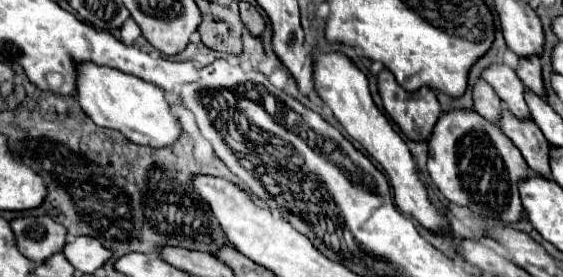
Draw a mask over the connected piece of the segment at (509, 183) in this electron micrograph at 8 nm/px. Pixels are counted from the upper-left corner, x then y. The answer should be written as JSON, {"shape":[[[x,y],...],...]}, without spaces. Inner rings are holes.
{"shape":[[[449,111],[441,115],[429,139],[429,157],[433,159],[433,161],[427,161],[429,177],[451,203],[469,207],[481,219],[491,219],[491,221],[517,223],[525,217],[525,209],[519,197],[519,181],[527,179],[529,167],[523,155],[519,153],[519,149],[509,141],[509,137],[497,125],[483,119],[479,113]]]}

